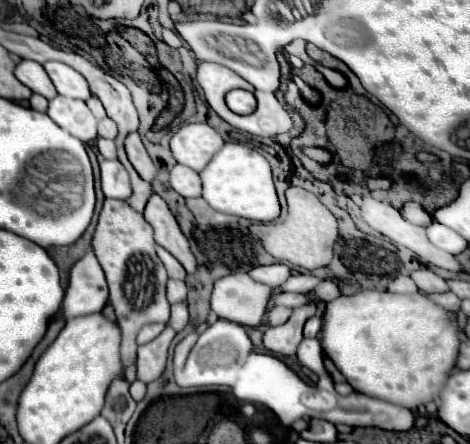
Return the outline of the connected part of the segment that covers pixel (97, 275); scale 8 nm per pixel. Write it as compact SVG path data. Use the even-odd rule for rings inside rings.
M93 247L71 267L69 285L61 303L61 315L65 319L99 313L109 299L103 269L93 253Z

